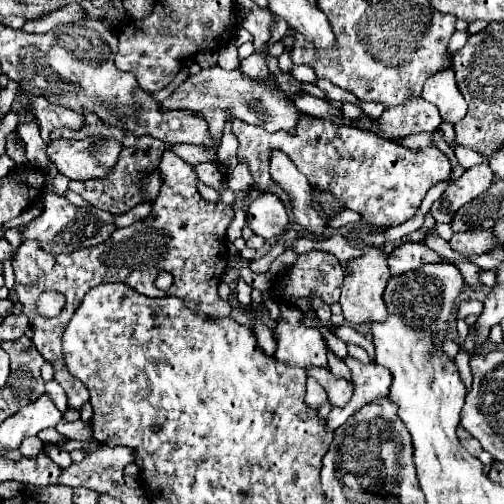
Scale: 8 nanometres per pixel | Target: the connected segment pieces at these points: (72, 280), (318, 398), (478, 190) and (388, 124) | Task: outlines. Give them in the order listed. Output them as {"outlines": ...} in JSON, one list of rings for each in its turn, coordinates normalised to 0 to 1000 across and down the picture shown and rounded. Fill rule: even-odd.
{"outlines":[[[[341,298],[325,302],[313,333],[321,337],[321,377],[317,377],[313,393],[302,401],[302,425],[290,437],[282,437],[282,452],[270,452],[270,448],[238,452],[206,484],[194,484],[194,488],[183,488],[183,492],[163,492],[155,500],[115,508],[103,508],[103,504],[87,500],[75,488],[75,480],[48,476],[40,484],[28,516],[24,516],[24,532],[28,532],[28,548],[32,548],[28,571],[36,575],[36,587],[40,587],[40,599],[44,599],[44,619],[60,631],[60,643],[63,643],[63,655],[67,655],[63,679],[75,690],[75,698],[91,710],[91,718],[99,718],[107,726],[107,750],[115,758],[123,758],[123,726],[127,726],[127,718],[123,718],[123,663],[127,663],[147,615],[163,603],[167,583],[194,563],[242,560],[242,563],[254,563],[258,571],[266,571],[270,579],[278,579],[286,587],[302,587],[302,591],[341,583],[349,591],[361,591],[373,603],[377,615],[385,615],[401,627],[413,623],[421,631],[433,631],[433,627],[456,627],[456,619],[460,619],[456,595],[440,595],[433,587],[433,563],[437,563],[444,540],[452,536],[456,504],[452,504],[452,492],[448,492],[448,456],[452,456],[456,440],[464,437],[464,417],[444,401],[425,401],[425,405],[409,401],[389,373],[393,349],[389,349],[385,329],[377,329],[373,321],[353,313]],[[321,536],[345,544],[345,563],[333,579],[313,575],[306,567],[306,552]],[[83,579],[119,579],[119,583],[131,587],[131,603],[127,603],[127,611],[115,627],[91,631],[75,619],[71,603],[75,603],[75,591],[79,591]]],[[[611,750],[607,770],[611,770],[611,774],[607,774],[607,802],[611,802],[615,810],[635,810],[639,798],[651,798],[647,774],[639,774],[639,770],[627,762],[627,754]]],[[[948,325],[929,333],[917,345],[917,353],[897,361],[881,381],[881,389],[857,405],[853,421],[865,433],[865,440],[893,440],[897,425],[913,409],[921,409],[925,401],[940,397],[944,389],[952,389],[972,373],[976,353],[980,353],[980,341],[968,333],[968,325]]],[[[813,194],[806,206],[762,218],[750,234],[754,266],[766,274],[802,274],[833,262],[861,262],[877,234],[869,214],[837,194]]]]}

